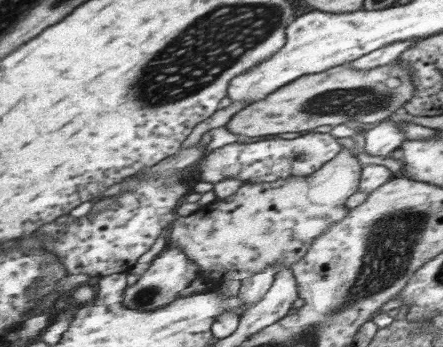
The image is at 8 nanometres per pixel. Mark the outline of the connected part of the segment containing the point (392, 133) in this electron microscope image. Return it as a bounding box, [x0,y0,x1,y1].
[362,121,408,157]

